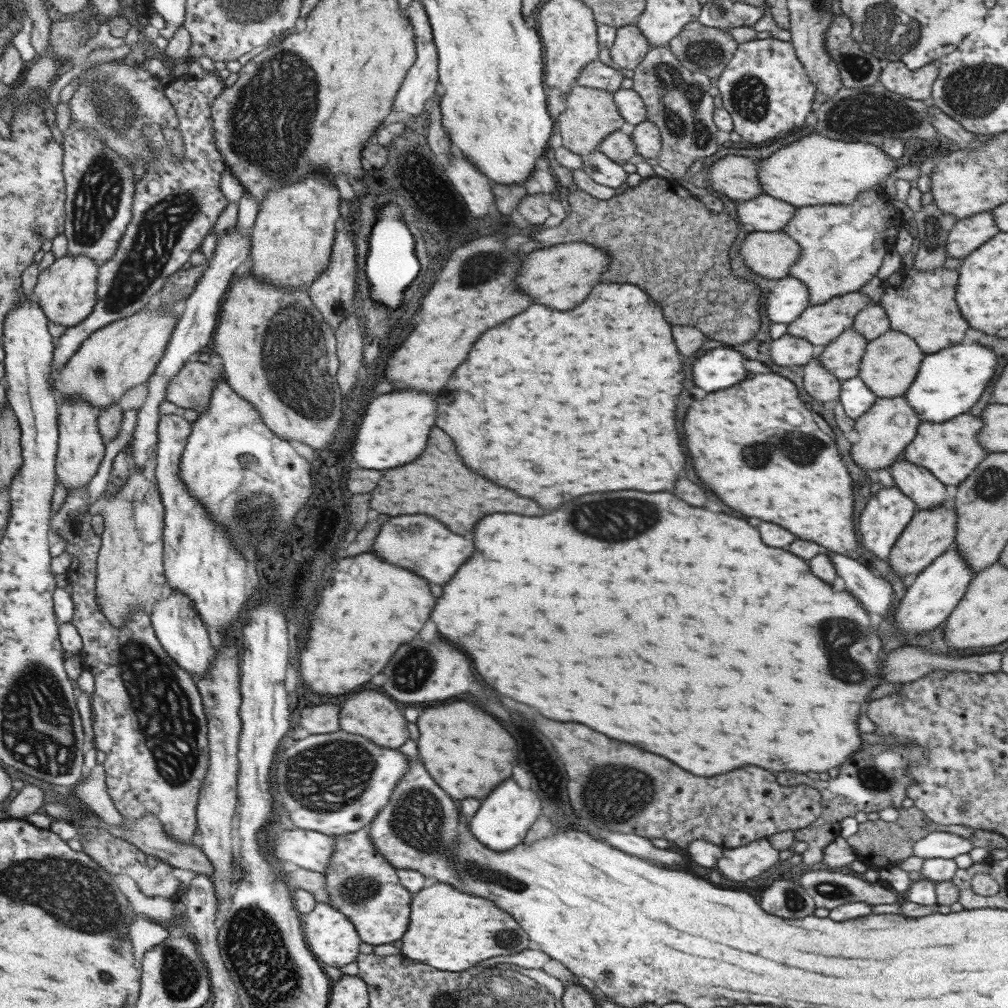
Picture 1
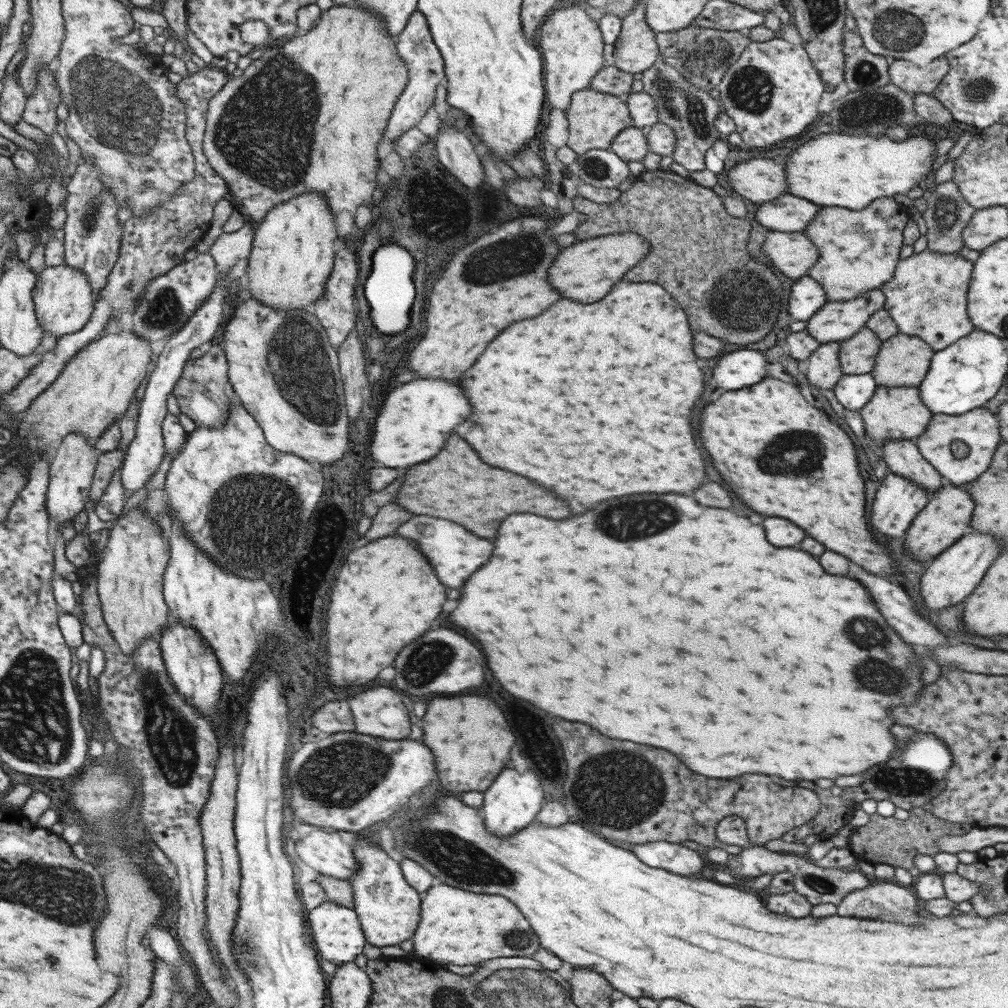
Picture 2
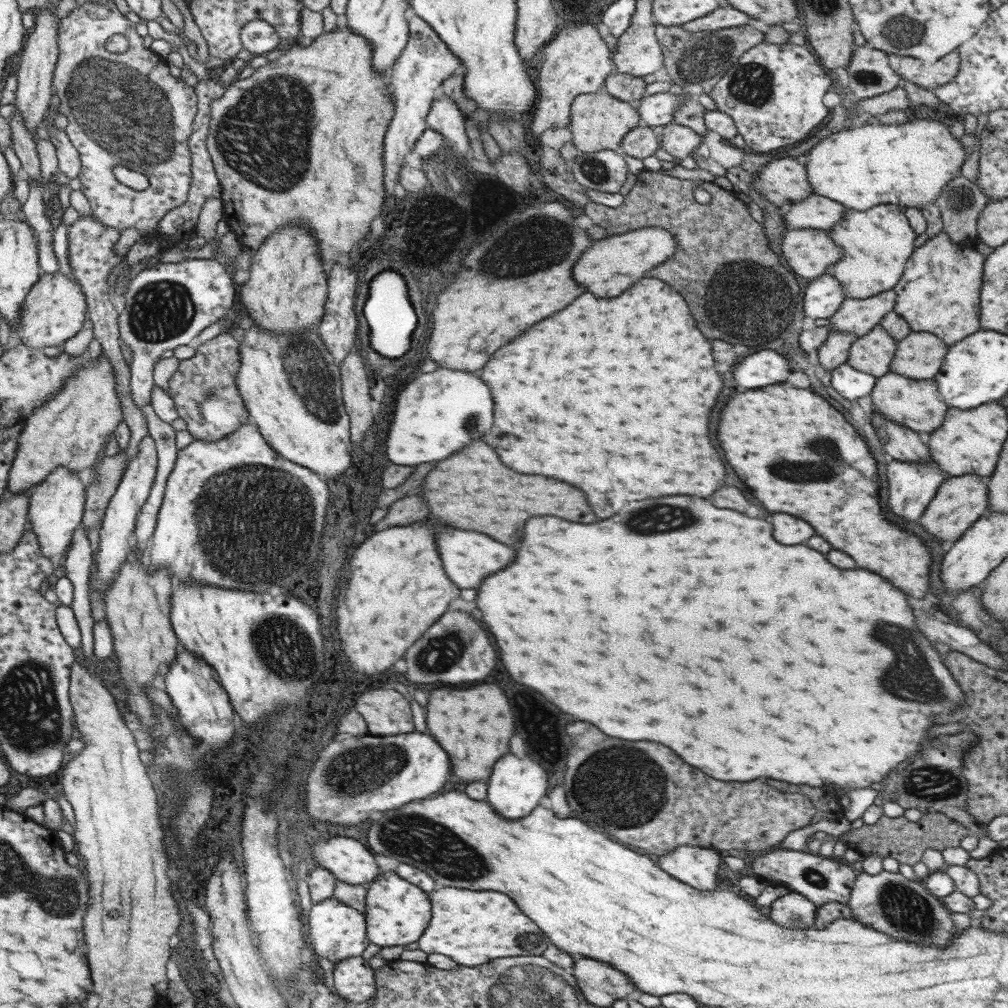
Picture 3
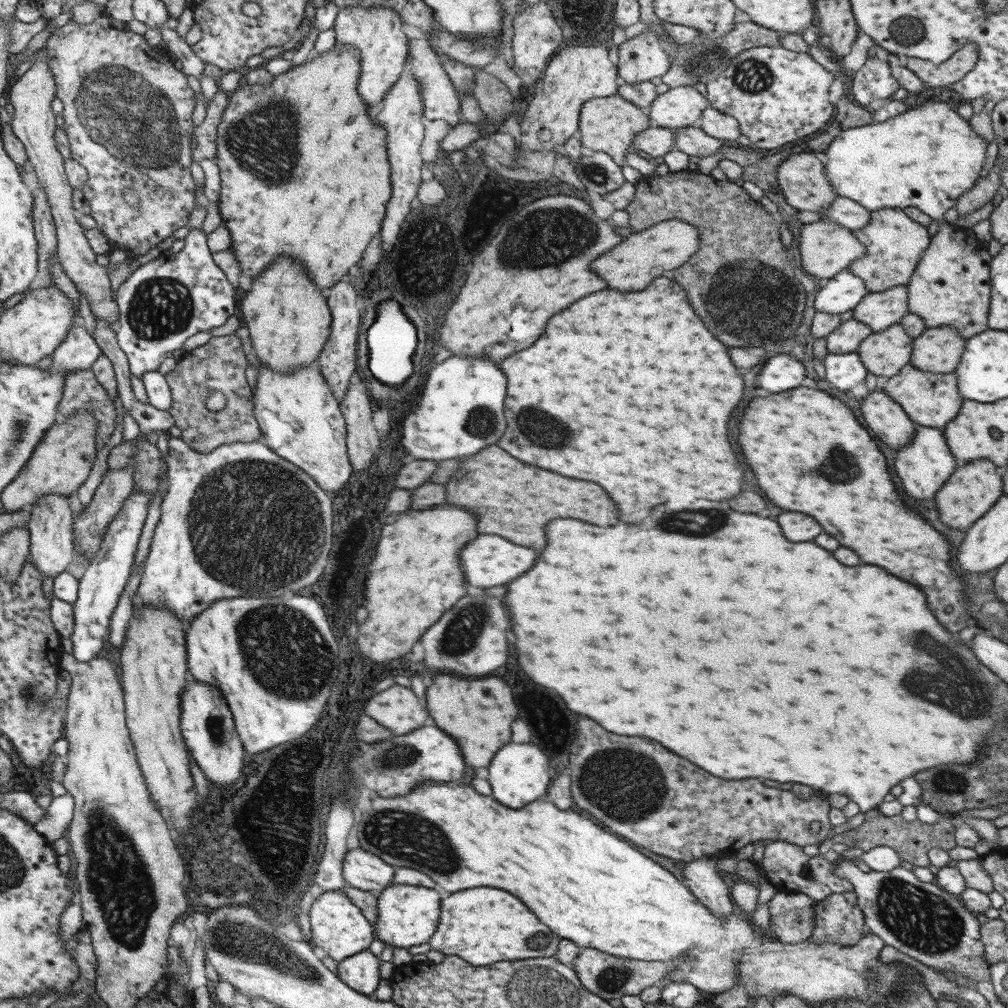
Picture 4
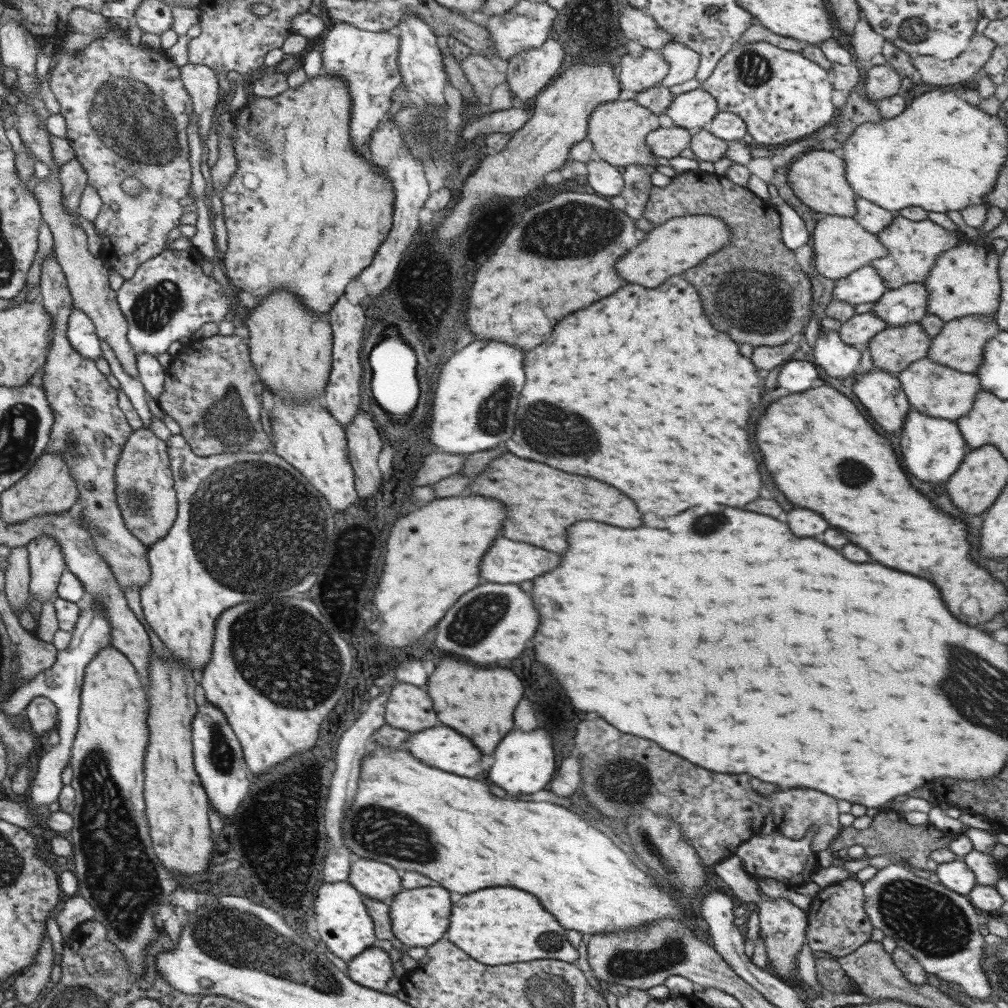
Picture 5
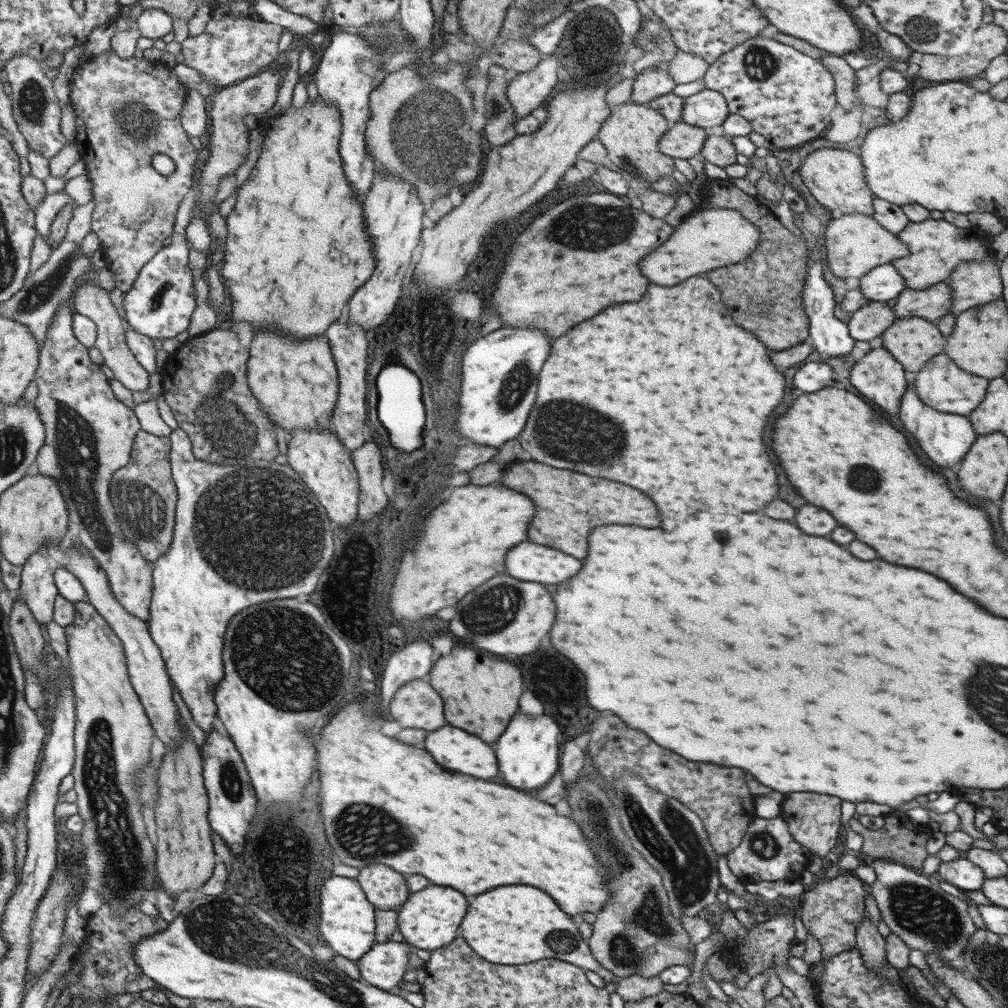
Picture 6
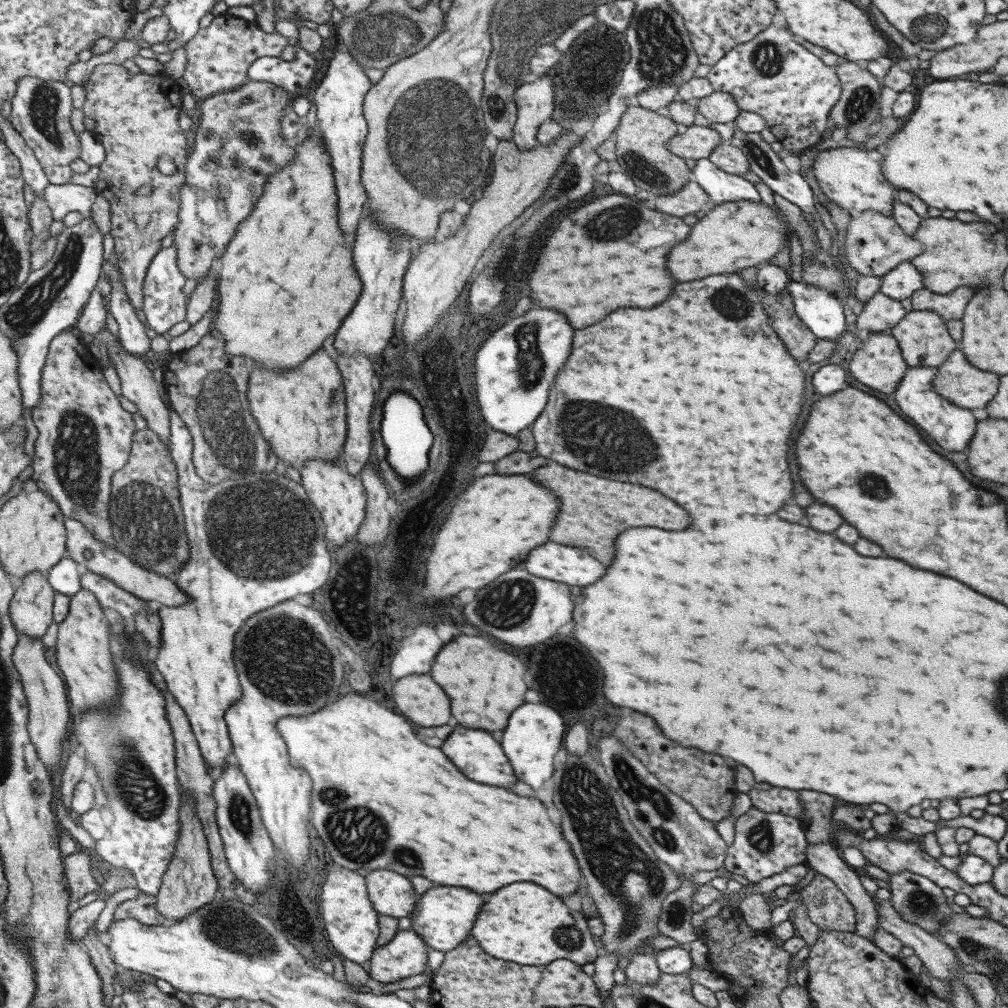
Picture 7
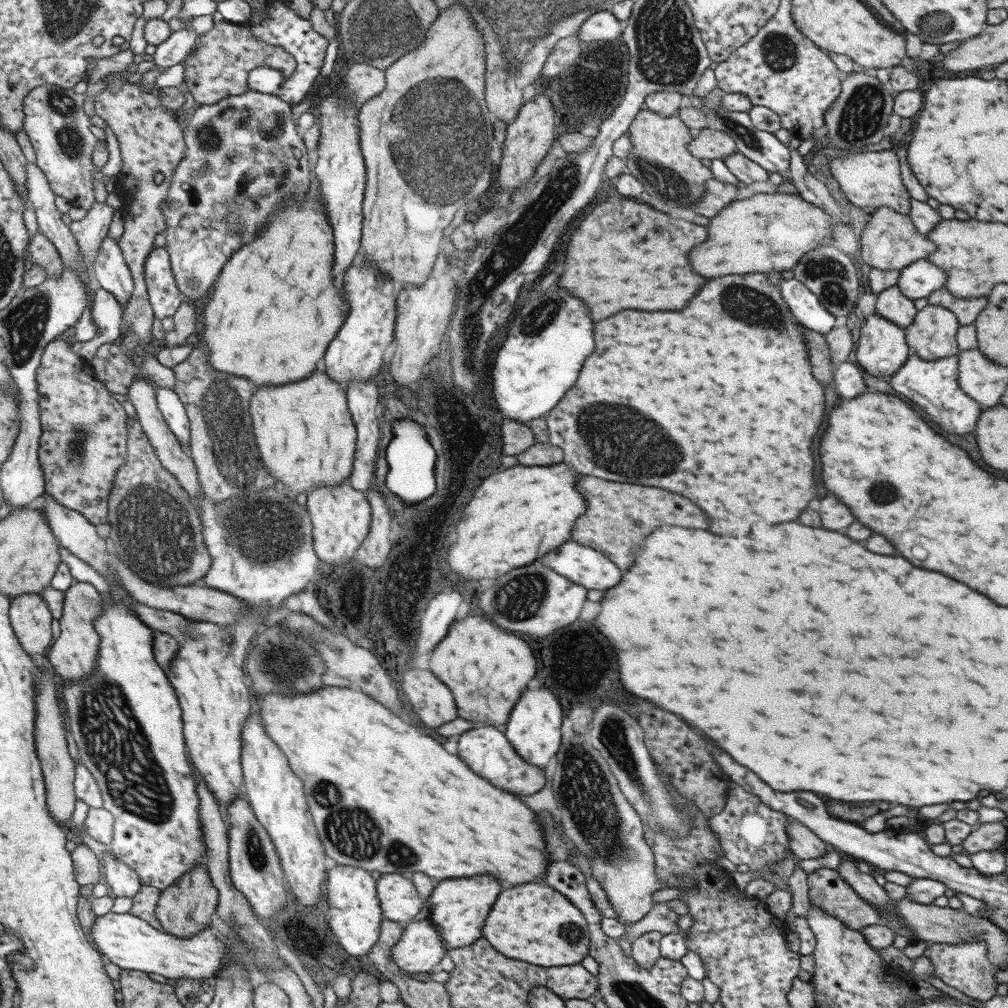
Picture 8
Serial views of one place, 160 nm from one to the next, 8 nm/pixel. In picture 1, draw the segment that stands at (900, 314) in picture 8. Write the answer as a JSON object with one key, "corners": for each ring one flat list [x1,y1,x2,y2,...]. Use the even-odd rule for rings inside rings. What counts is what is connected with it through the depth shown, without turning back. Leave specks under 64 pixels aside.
{"corners":[[816,355,803,366,802,384,815,401,827,403,839,400,840,381,822,368]]}

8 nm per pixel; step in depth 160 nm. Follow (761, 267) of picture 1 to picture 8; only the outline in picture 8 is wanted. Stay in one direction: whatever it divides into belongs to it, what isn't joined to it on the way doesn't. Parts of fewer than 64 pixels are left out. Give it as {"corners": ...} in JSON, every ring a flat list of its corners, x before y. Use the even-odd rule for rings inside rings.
{"corners":[[887,207,870,211,871,219,863,227,857,241,861,248,856,259,877,270,898,270,920,259,927,259,936,249,936,244,917,232,907,215]]}

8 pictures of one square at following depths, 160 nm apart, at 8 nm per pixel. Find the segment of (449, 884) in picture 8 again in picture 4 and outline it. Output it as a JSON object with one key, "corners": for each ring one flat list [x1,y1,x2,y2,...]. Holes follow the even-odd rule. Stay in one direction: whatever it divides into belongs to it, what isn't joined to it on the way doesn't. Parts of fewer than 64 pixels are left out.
{"corners":[[393,884,385,886,377,894,377,920,373,926,374,938,381,940,386,946,407,949,410,946,427,943,429,936,437,928,439,918,439,894,431,888,411,886,409,884]]}

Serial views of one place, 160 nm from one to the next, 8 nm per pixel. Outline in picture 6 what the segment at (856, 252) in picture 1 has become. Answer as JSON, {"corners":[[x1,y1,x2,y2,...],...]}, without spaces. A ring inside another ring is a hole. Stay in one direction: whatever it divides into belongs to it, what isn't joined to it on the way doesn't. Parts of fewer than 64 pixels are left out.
{"corners":[[927,218,921,222,911,222,897,232,895,236,908,248,905,257,891,261,897,274,901,275,909,289,925,290,932,284,945,283,951,271,959,263,981,263,987,259,987,248,990,247,992,235,981,230,957,228,944,219]]}

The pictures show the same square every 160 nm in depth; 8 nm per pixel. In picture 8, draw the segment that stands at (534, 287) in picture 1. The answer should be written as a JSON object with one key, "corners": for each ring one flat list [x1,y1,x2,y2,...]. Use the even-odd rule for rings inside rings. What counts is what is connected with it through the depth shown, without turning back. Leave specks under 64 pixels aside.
{"corners":[[755,194,751,198,727,203,713,218,709,218,707,240,691,250,691,268,705,278,749,273,780,272,792,270,799,258,813,250,818,244,832,244,830,217,817,206,805,202,798,194]]}

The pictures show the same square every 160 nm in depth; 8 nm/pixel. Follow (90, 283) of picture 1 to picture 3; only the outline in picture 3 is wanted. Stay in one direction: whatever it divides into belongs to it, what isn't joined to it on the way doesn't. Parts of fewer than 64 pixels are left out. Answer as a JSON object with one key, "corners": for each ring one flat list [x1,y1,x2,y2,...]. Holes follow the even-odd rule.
{"corners":[[54,272,43,273,32,291,28,294,21,310,21,322,18,326,19,342,29,348,43,349,47,346,56,346,61,349,69,338,77,336,85,326,88,311,88,297,80,283,73,279]]}

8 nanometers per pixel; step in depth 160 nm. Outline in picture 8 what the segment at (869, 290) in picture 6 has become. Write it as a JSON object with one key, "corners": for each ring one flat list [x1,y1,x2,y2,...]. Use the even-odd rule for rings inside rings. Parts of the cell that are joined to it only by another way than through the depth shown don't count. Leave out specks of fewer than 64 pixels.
{"corners":[[920,259,900,270,895,285,909,300,928,298,929,294,946,283,946,272,927,259]]}

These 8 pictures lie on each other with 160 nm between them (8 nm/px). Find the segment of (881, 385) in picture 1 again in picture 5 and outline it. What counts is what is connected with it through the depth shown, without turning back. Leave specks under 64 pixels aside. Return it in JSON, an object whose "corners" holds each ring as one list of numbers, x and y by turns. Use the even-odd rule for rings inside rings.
{"corners":[[969,315,949,320,949,322,944,323,935,336,931,337,925,357,956,371,969,374,974,374,975,372,976,374,976,370,981,364,984,344,999,331,999,327,995,324,994,316]]}

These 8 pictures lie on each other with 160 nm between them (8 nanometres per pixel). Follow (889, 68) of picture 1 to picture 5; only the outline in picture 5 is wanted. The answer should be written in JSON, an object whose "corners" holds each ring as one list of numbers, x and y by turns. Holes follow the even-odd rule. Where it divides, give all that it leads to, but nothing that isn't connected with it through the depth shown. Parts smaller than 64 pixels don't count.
{"corners":[[973,36,963,52,953,59,940,61,934,56,914,55,912,65,927,84,947,86,969,81,991,56,994,42,985,36]]}

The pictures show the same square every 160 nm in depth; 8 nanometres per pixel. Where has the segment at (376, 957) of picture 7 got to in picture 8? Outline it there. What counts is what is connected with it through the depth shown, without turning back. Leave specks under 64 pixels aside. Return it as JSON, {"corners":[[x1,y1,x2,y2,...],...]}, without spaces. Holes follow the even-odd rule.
{"corners":[[427,917,411,920,403,927,399,940,392,948,394,963,402,972,409,974,438,969,439,960,446,954,447,948,432,920]]}

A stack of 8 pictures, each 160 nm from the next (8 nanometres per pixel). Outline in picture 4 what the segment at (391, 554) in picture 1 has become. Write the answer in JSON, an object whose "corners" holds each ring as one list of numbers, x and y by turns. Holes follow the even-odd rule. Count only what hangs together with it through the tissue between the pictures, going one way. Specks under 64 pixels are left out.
{"corners":[[483,534,483,536,477,536,475,540,471,540,467,544,467,548,461,550,461,570,465,572,465,580,471,586,491,588,491,586,509,584,513,578,527,572,533,566,535,558,537,558,537,554,529,548,521,548,517,544,511,544,511,542,503,540,501,536]]}

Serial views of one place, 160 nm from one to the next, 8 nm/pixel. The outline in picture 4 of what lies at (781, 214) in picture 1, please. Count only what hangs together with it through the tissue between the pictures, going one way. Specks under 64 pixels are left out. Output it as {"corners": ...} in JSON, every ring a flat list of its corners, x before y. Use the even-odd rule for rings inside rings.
{"corners":[[835,196,828,210,819,212,820,219,832,220,850,231,863,228,870,219,870,212,854,200]]}

